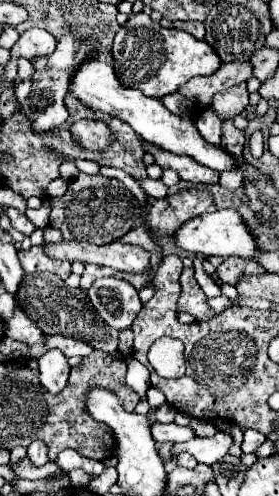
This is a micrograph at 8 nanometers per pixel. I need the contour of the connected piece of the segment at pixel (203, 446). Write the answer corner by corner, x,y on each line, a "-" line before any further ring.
217,431
213,437
205,437
205,439
193,437
193,439
185,441
185,443
175,443
175,445
171,447
171,457
173,457
173,455
179,455
179,453
183,453
183,451
187,451
187,453
191,453
199,463
213,465
213,463
219,461
223,455
227,455
231,443
233,443
233,437
231,437
231,435

